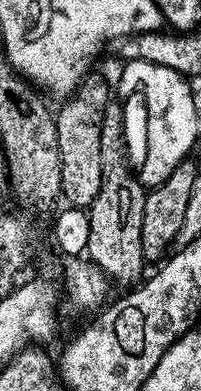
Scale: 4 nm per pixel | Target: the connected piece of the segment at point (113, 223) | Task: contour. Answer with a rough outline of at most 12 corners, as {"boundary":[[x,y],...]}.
{"boundary":[[103,111],[103,183],[87,257],[125,287],[146,272],[143,203],[125,113]]}

